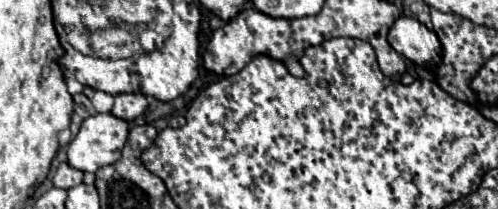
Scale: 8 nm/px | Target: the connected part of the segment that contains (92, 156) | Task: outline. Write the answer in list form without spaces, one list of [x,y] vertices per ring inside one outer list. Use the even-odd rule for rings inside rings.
[[[98,113],[84,119],[78,135],[68,145],[68,165],[80,171],[98,171],[120,159],[120,151],[128,137],[128,123]]]

